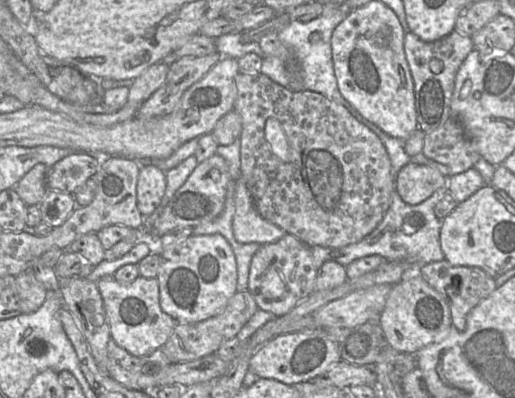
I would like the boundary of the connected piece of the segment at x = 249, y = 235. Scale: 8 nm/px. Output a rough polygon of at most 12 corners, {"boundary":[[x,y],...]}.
{"boundary":[[242,176],[236,182],[233,233],[240,243],[287,234],[258,213]]}

